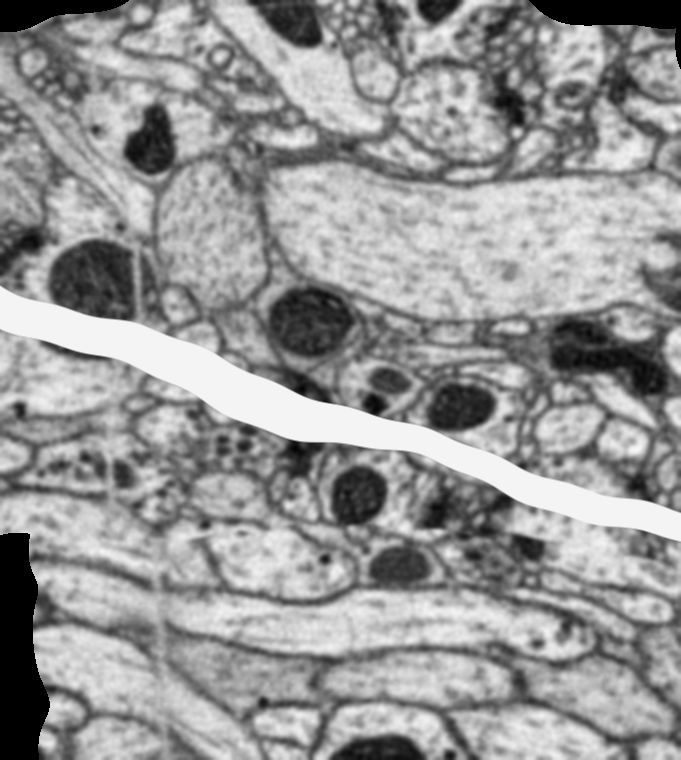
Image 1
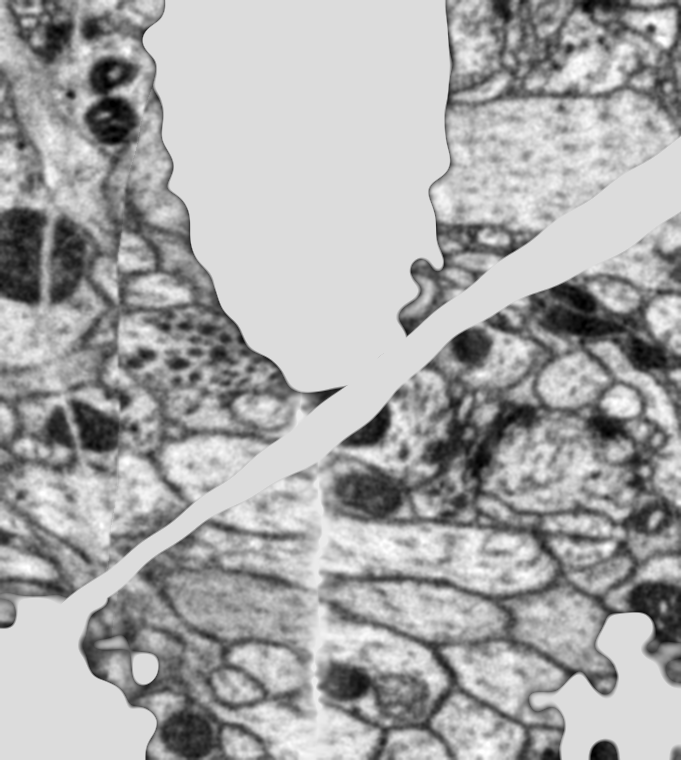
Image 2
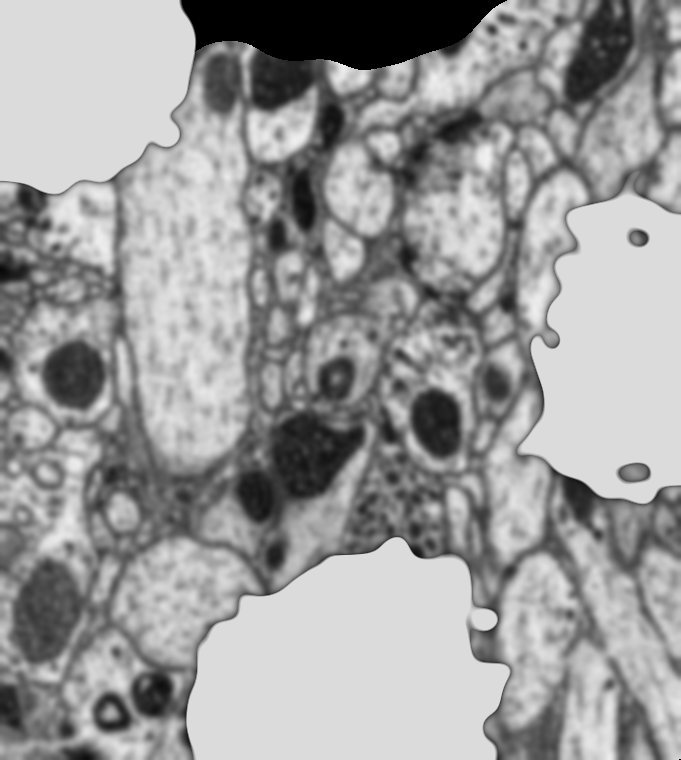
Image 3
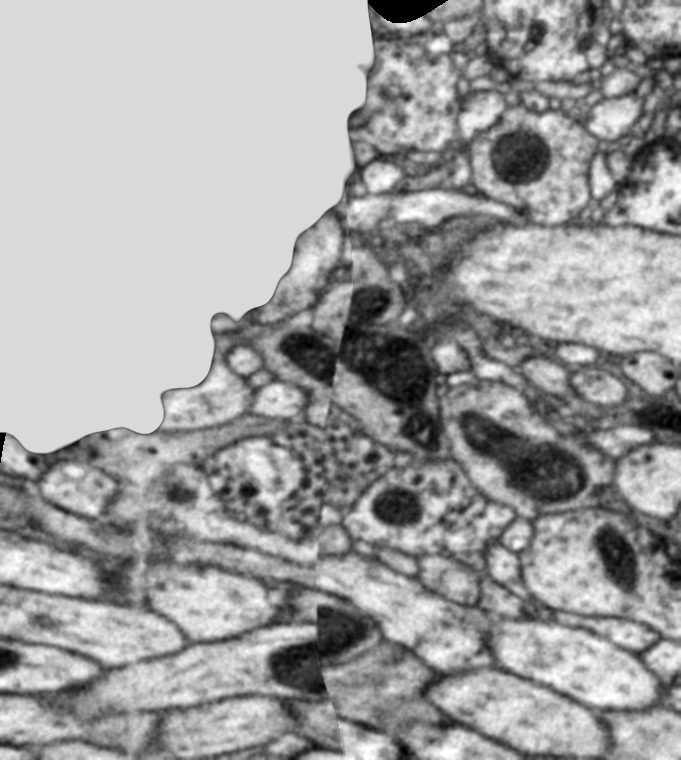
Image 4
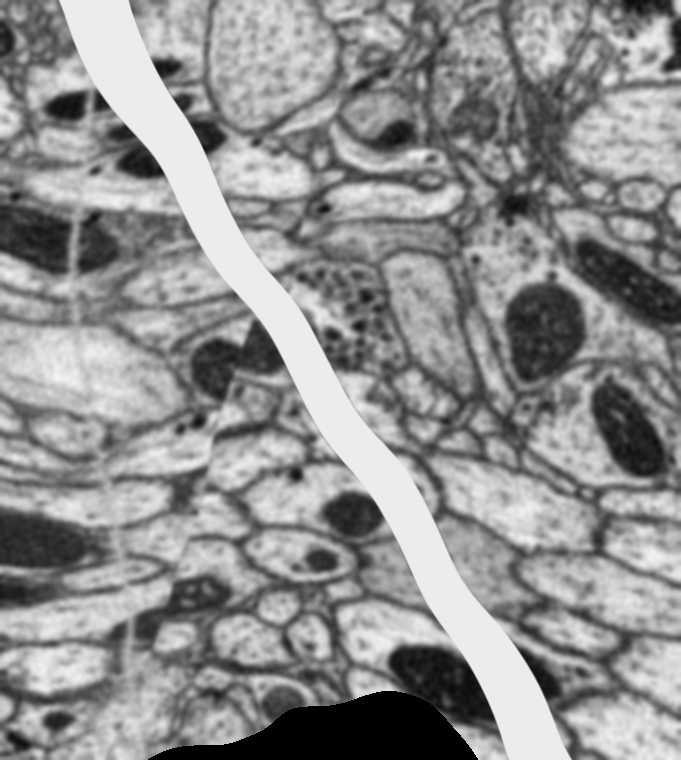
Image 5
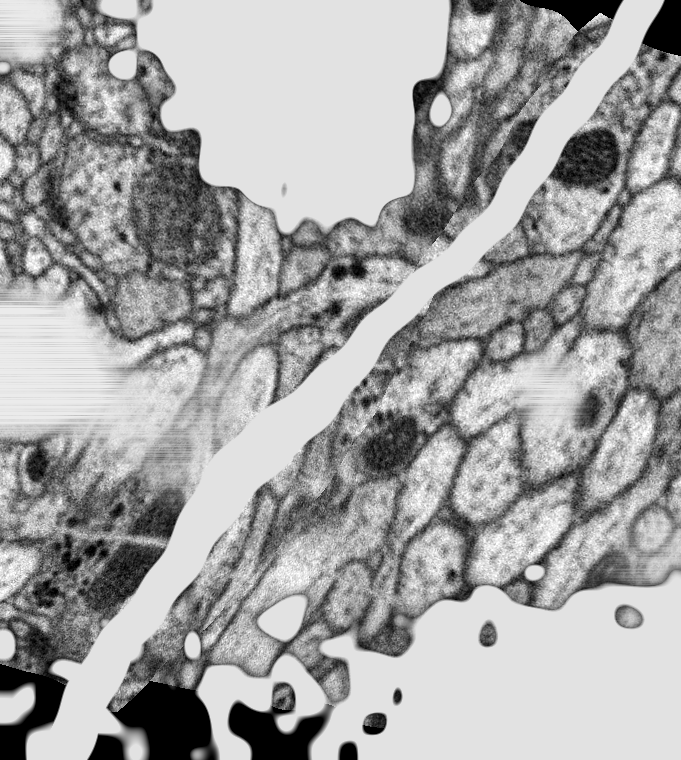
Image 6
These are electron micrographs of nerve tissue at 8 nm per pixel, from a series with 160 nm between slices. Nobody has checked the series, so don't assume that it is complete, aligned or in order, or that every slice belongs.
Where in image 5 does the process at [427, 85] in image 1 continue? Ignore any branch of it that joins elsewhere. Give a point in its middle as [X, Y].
[543, 28]

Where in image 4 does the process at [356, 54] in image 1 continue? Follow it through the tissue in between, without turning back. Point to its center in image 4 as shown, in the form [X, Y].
[481, 110]

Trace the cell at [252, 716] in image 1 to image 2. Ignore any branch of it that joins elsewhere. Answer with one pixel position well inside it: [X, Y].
[278, 668]

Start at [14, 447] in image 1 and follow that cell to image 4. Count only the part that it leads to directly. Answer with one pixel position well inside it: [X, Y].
[84, 491]

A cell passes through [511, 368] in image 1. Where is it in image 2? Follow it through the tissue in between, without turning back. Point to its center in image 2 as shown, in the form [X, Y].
[462, 278]

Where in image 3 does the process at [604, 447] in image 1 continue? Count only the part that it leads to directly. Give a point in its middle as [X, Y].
[385, 142]

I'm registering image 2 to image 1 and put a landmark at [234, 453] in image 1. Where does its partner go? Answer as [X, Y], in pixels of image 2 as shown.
[194, 359]

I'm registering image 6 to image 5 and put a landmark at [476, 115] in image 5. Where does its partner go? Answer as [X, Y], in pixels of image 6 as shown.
[171, 214]

